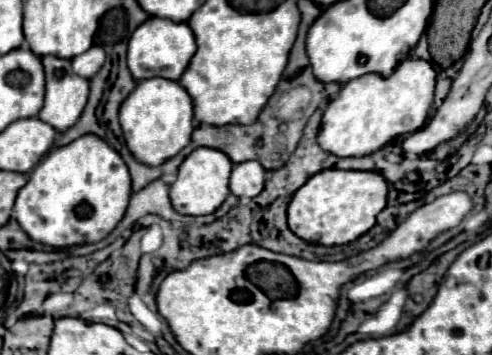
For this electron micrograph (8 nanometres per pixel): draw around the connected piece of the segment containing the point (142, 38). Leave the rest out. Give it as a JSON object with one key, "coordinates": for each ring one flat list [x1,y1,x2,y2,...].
{"coordinates":[[149,18,145,20,129,38,127,48,127,66,135,80,145,80,153,76,179,80,185,72,185,66,189,66,189,58,197,52,193,32,185,22,171,22,165,18]]}

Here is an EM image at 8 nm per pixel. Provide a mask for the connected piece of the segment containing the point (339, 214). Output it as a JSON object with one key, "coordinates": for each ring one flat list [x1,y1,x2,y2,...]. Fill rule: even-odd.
{"coordinates":[[323,170,311,176,291,198,287,216,293,234,311,244,341,246,375,226,375,216,387,204,387,182,379,172]]}

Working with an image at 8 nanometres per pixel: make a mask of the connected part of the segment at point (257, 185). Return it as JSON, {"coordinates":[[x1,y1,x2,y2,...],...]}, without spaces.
{"coordinates":[[241,162,233,166,229,178,229,190,237,198,241,196,255,198,257,194,261,194,263,182,265,182,265,170,259,162]]}

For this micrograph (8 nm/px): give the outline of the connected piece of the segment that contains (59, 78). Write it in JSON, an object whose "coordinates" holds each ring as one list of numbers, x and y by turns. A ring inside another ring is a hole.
{"coordinates":[[43,56,41,62,45,68,47,92,39,118,49,122,57,132,65,132,75,126,87,104,89,80,73,74,71,60]]}

